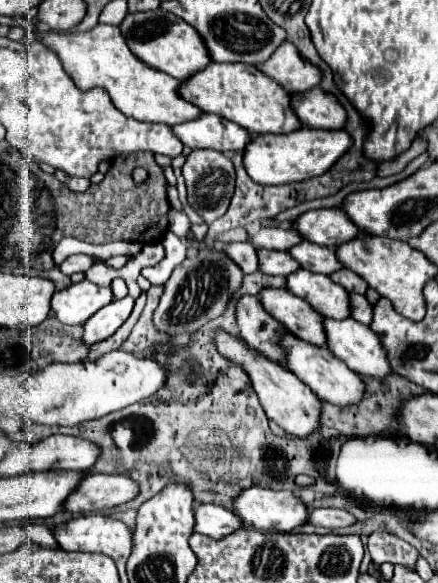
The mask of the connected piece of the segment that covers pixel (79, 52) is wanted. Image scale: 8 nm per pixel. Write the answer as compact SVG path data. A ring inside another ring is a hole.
M98 24L90 32L78 32L70 36L48 32L40 36L42 36L42 42L60 56L66 72L74 78L78 88L88 90L88 88L100 86L108 90L114 106L126 116L174 126L180 122L196 120L202 114L198 106L192 106L180 96L178 88L182 82L176 82L176 78L172 78L170 74L152 70L150 66L144 66L140 58L134 58L118 26Z

